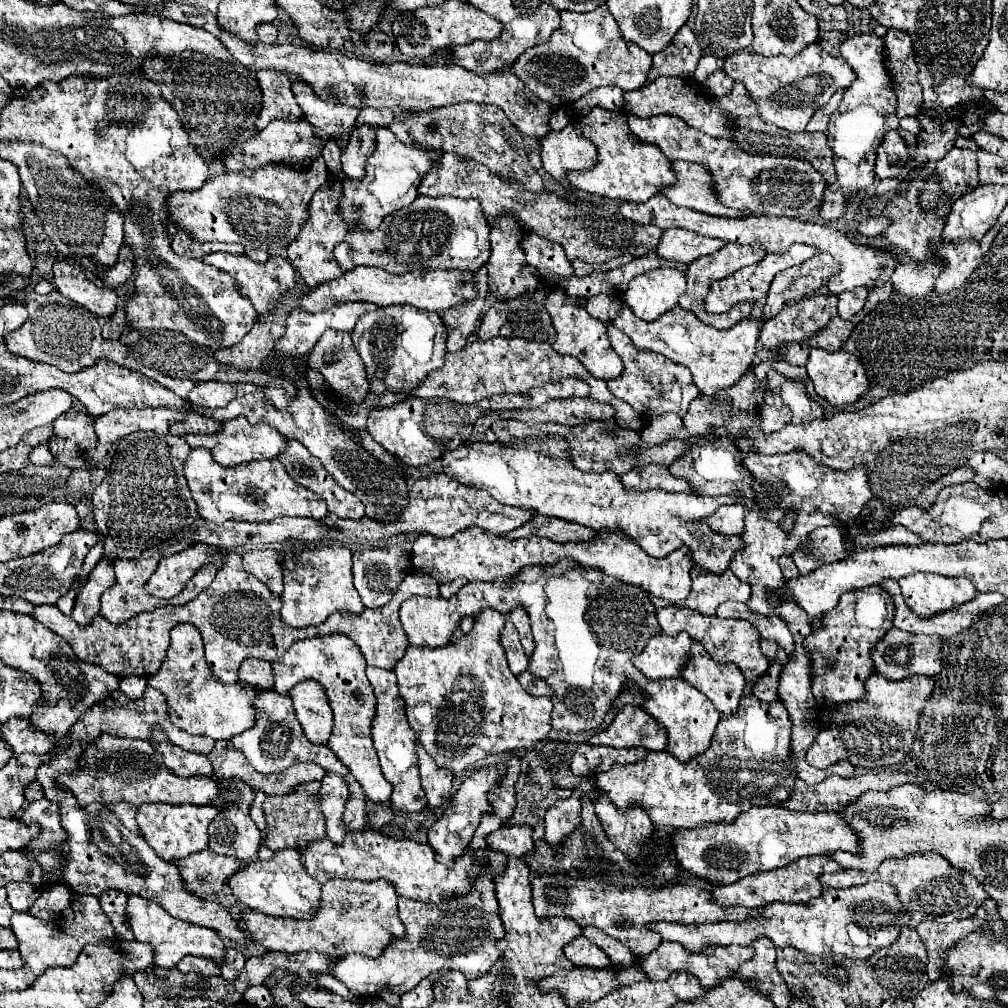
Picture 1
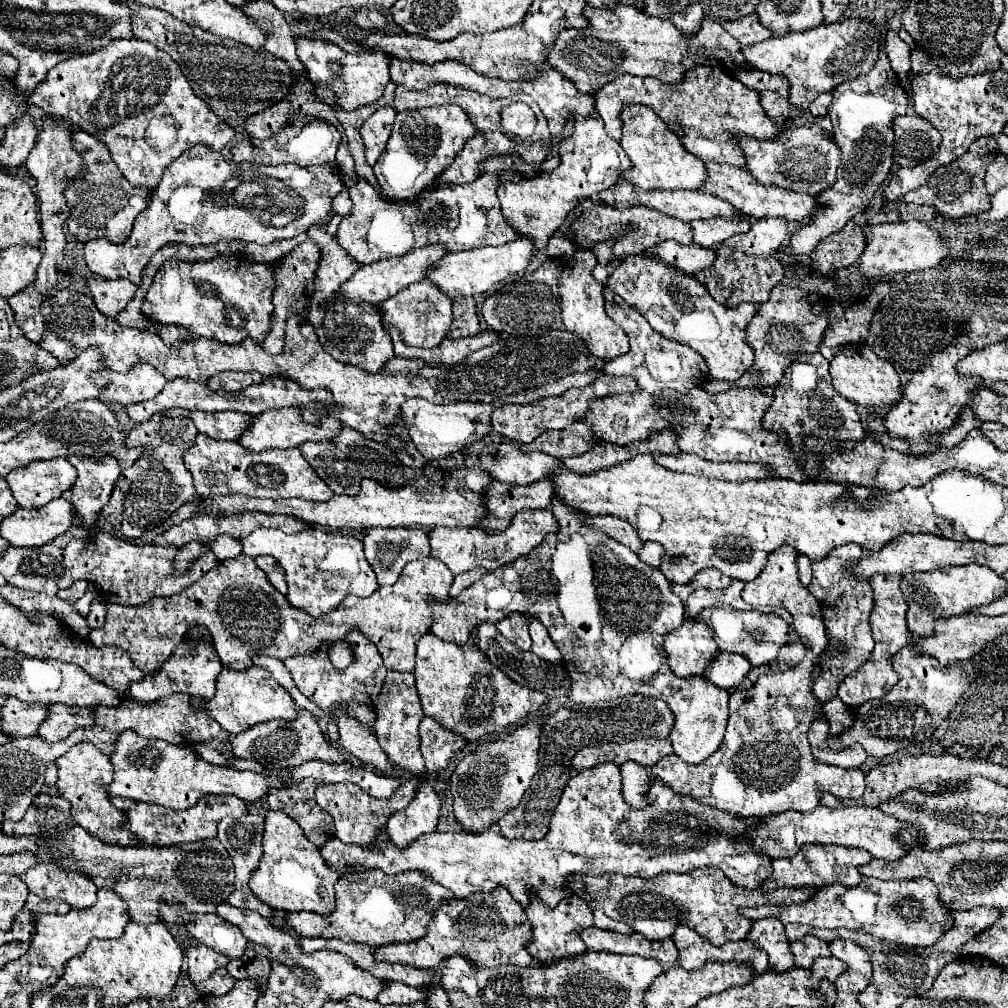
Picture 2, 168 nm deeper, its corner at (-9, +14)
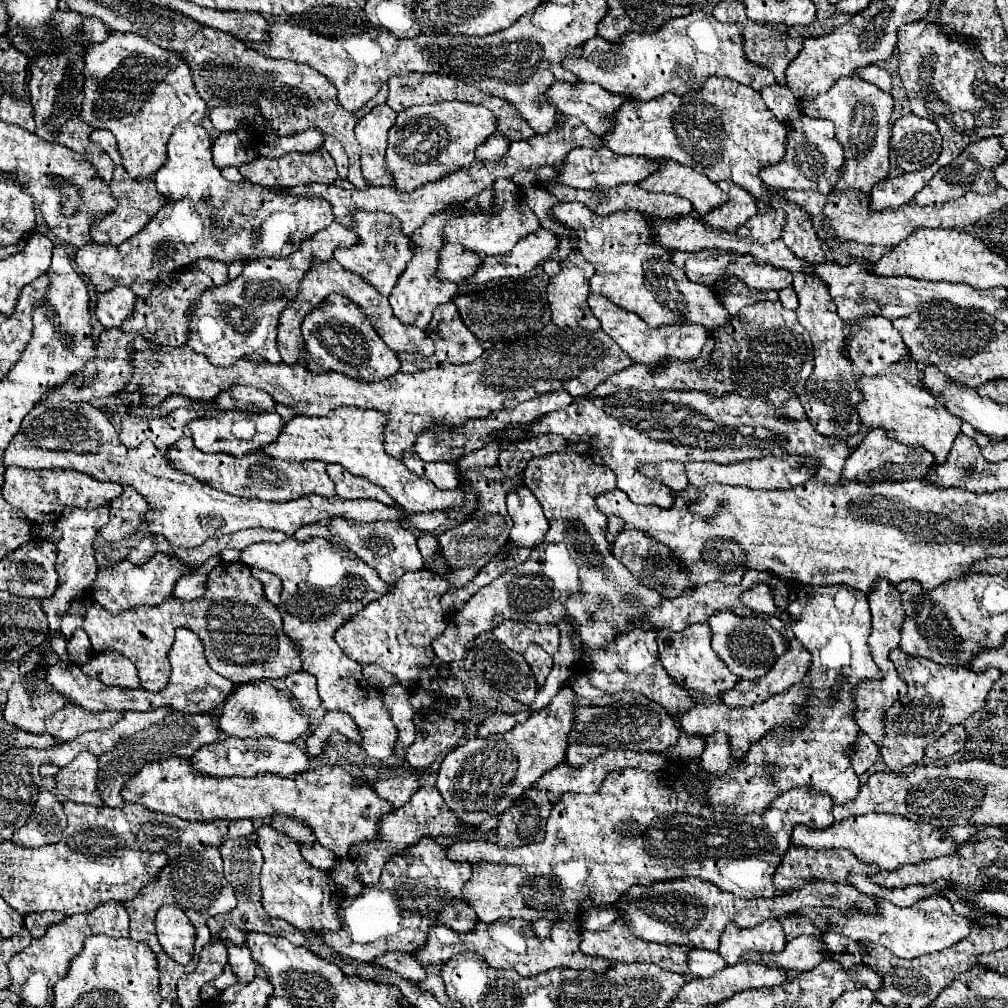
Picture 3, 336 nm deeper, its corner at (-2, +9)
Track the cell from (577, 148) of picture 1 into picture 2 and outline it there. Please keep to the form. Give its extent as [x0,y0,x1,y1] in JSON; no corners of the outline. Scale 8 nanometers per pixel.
[498,111,632,257]

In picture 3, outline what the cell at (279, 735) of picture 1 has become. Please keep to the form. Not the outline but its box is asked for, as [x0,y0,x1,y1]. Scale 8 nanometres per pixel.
[189,738,311,778]

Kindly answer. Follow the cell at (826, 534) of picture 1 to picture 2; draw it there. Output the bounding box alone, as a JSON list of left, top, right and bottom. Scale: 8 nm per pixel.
[808,545,874,701]

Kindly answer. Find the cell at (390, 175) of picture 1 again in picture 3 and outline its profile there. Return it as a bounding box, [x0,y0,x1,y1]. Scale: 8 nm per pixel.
[387,102,497,192]

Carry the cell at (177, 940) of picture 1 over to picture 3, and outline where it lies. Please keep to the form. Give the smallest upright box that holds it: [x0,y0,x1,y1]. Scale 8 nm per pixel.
[227,944,257,984]

